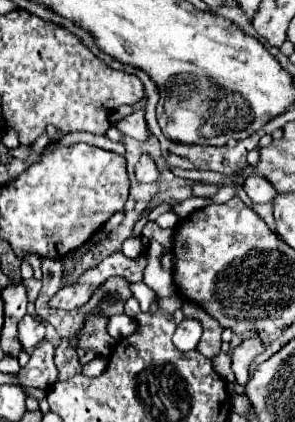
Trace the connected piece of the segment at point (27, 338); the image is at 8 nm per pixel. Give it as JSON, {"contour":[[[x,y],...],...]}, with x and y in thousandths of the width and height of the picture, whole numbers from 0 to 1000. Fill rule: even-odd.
{"contour":[[[88,746],[88,751],[68,761],[61,784],[68,784],[68,813],[75,813],[81,832],[108,832],[108,827],[149,803],[156,775],[149,775],[142,756],[108,751],[108,746]]]}

